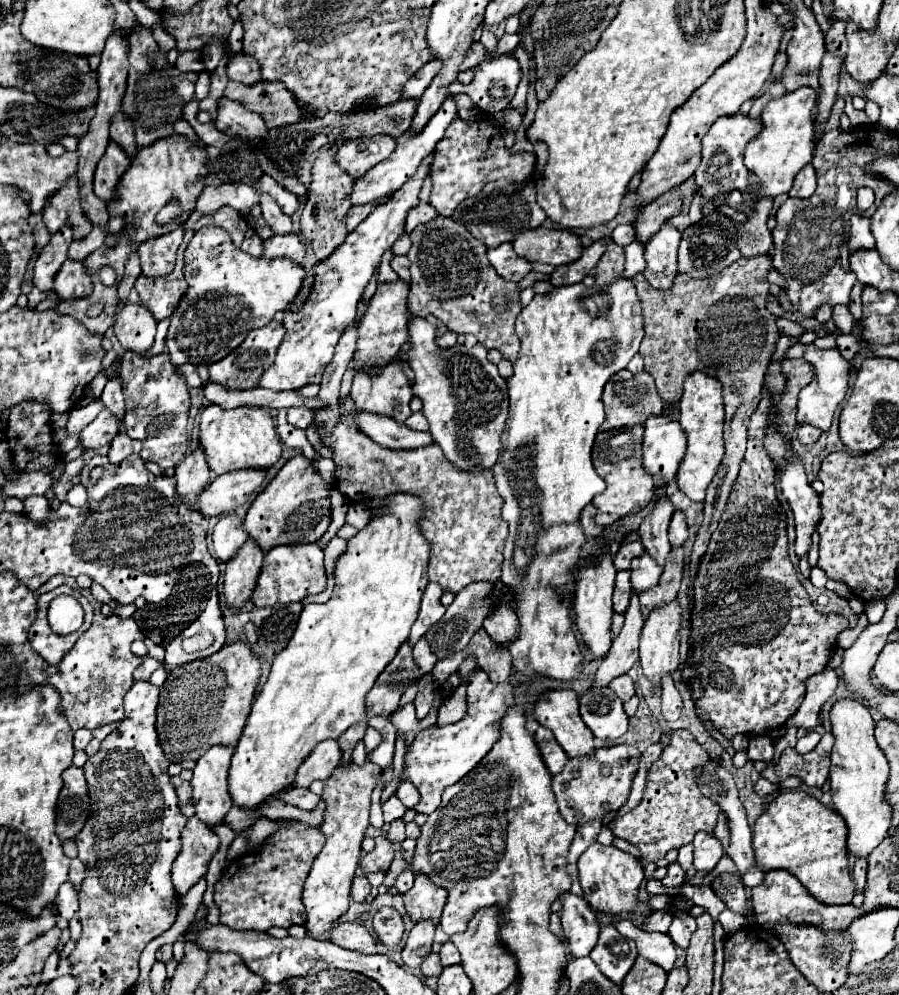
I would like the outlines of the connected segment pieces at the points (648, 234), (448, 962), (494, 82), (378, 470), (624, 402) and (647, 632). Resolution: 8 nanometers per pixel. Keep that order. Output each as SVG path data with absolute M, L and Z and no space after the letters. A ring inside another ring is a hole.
M673 188L671 192L665 192L663 196L659 196L655 202L647 204L641 214L637 216L637 222L633 224L635 226L635 234L637 234L637 240L647 244L655 234L657 230L673 216L681 210L681 196L677 192L679 188Z
M451 940L441 946L439 956L441 956L441 964L443 964L443 966L453 966L453 964L459 964L459 962L461 962L459 950L455 948L455 944L453 944Z
M505 54L501 58L477 66L471 84L463 85L459 82L459 86L453 92L450 84L448 93L465 93L475 102L475 106L495 114L501 112L511 102L519 82L521 82L521 66L511 54Z
M339 422L335 430L325 432L323 426L317 428L323 444L333 450L333 462L335 462L335 488L349 498L351 504L363 504L371 510L371 514L377 514L385 504L383 498L389 498L391 494L415 494L423 500L423 518L419 522L423 536L427 538L431 546L429 556L429 580L437 582L445 592L459 594L465 586L473 582L497 582L501 578L501 564L503 564L503 548L507 540L507 522L501 518L501 506L503 498L495 490L495 480L491 470L485 474L481 472L459 472L439 450L439 446L433 442L423 448L415 450L389 450L379 444L375 444L369 436L365 436L355 426L347 426Z
M629 370L617 372L603 390L603 404L607 418L601 424L601 430L613 430L613 428L623 428L623 426L635 426L643 424L651 414L661 414L663 412L663 400L655 388L655 382L651 374L641 372L641 374L631 374Z
M677 600L667 602L667 606L657 606L645 620L641 632L641 668L651 684L659 684L665 674L673 674L679 666L679 630L683 622L683 612Z

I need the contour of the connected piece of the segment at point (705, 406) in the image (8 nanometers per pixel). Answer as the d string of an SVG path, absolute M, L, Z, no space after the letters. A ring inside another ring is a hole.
M693 372L685 380L685 392L679 402L679 422L687 434L687 452L677 468L677 486L683 494L687 494L691 500L701 502L705 498L705 490L711 484L713 476L717 474L719 462L723 458L723 422L725 422L725 412L723 412L723 396L721 396L721 384L703 374L703 372Z

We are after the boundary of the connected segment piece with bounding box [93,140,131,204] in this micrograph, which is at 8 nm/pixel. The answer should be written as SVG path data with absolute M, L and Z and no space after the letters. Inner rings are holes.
M113 140L109 142L103 158L97 164L95 170L95 194L107 204L107 198L111 198L111 194L115 194L115 182L119 182L119 178L123 176L123 170L127 170L127 166L131 166L129 156L121 150L119 144L115 144Z

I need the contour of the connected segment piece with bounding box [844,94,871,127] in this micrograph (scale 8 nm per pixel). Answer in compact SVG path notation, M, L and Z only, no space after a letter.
M847 94L844 98L845 101L845 109L844 112L849 117L851 124L853 127L861 127L863 125L871 124L871 121L867 117L864 110L856 110L852 104L852 99L849 94Z

